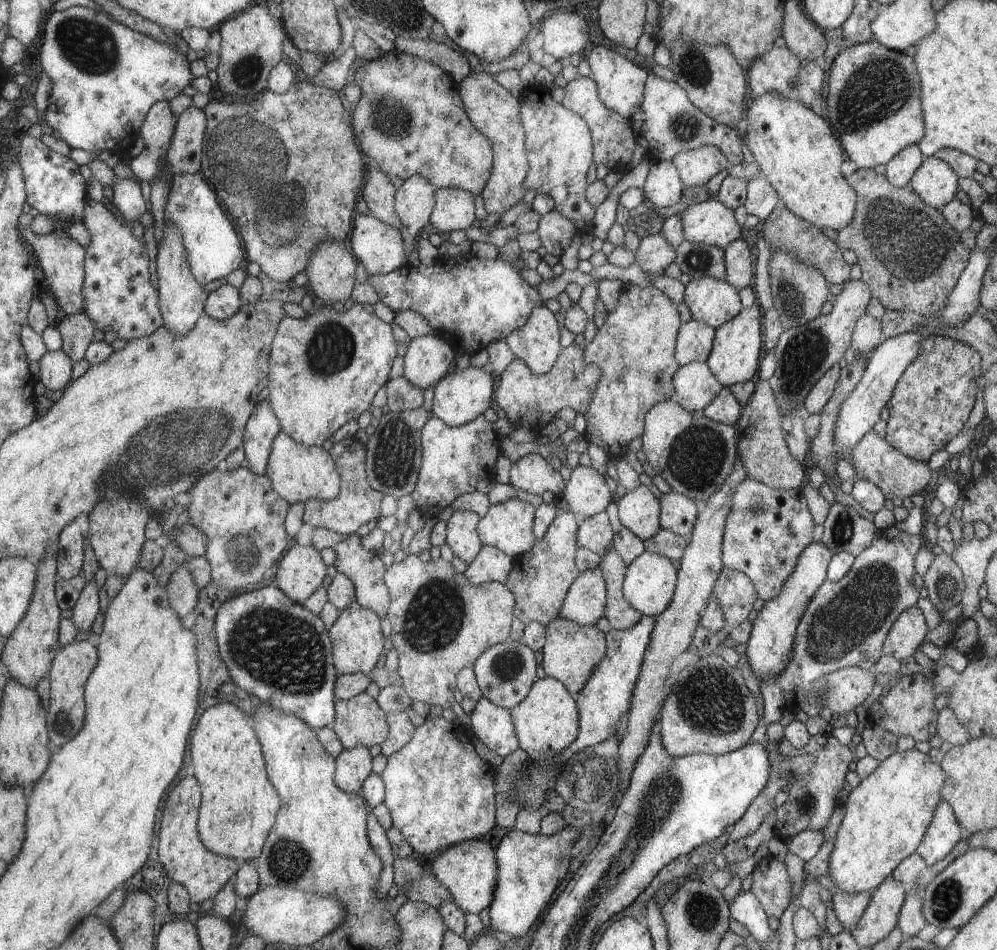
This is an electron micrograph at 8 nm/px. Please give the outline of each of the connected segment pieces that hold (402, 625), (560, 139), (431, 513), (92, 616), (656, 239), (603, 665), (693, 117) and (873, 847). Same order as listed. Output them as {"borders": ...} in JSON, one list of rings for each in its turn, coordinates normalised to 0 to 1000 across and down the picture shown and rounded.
{"borders":[[[[410,584],[409,587],[403,589],[401,593],[395,593],[391,598],[386,601],[385,614],[390,620],[390,627],[392,634],[389,640],[388,652],[393,656],[393,677],[395,677],[395,683],[399,687],[401,694],[400,703],[398,709],[401,712],[401,722],[410,732],[412,738],[423,738],[425,741],[433,743],[442,743],[443,746],[449,746],[452,744],[454,738],[456,738],[455,728],[459,724],[459,711],[466,702],[474,702],[477,695],[489,682],[494,679],[506,677],[507,675],[514,674],[515,660],[516,660],[516,627],[517,625],[509,619],[508,616],[504,616],[502,613],[492,612],[483,616],[476,616],[469,612],[469,608],[465,604],[459,604],[455,599],[455,596],[444,589],[442,586],[439,589],[429,589],[429,592],[423,592],[419,584]]],[[[537,88],[527,91],[522,99],[522,114],[525,121],[522,122],[524,133],[527,137],[527,159],[529,162],[528,171],[531,172],[532,183],[529,185],[528,200],[536,200],[539,204],[552,206],[557,214],[557,221],[563,224],[569,232],[577,236],[577,240],[583,246],[592,245],[595,241],[594,232],[597,227],[598,219],[594,218],[587,206],[590,197],[589,182],[592,174],[595,173],[595,148],[590,131],[586,124],[580,120],[572,118],[571,114],[564,112],[564,108],[554,105],[552,94],[542,93]]],[[[485,438],[461,449],[452,449],[441,440],[431,440],[422,454],[423,483],[417,512],[411,522],[423,544],[439,544],[459,522],[477,517],[482,505],[493,506],[495,488],[502,482],[502,465],[495,448]]],[[[93,609],[84,617],[77,636],[73,639],[71,653],[79,664],[78,666],[90,664],[93,659],[92,655],[96,653],[96,648],[98,648],[98,644],[103,637],[98,636],[98,634],[104,634],[104,632],[98,632],[98,617]]],[[[661,244],[643,253],[637,266],[637,276],[650,292],[658,292],[666,288],[668,280],[674,278],[679,268],[673,255]]],[[[649,647],[645,652],[629,663],[614,662],[608,668],[609,687],[604,697],[593,708],[592,715],[583,727],[578,729],[578,738],[581,741],[582,749],[582,774],[570,787],[562,794],[558,794],[554,802],[559,809],[570,801],[576,794],[583,792],[585,787],[590,787],[597,783],[602,783],[610,777],[618,776],[620,771],[614,771],[614,764],[630,752],[632,746],[632,733],[636,725],[636,720],[642,708],[644,691],[648,691],[653,679],[653,669],[656,667],[657,651]]],[[[656,78],[650,80],[647,105],[633,126],[639,153],[647,157],[647,165],[655,172],[675,169],[682,160],[702,156],[705,153],[715,153],[722,157],[728,162],[732,174],[746,171],[745,154],[740,138],[721,131],[716,124],[710,123],[704,115],[698,114],[696,107],[689,101],[688,94],[676,86],[668,86]]],[[[917,788],[895,794],[889,800],[883,801],[883,805],[873,817],[865,820],[846,847],[849,857],[831,904],[831,920],[841,937],[853,942],[866,938],[877,939],[911,901],[921,897],[937,855],[945,843],[945,831],[949,820],[950,815],[941,804],[935,802],[931,794]]]]}

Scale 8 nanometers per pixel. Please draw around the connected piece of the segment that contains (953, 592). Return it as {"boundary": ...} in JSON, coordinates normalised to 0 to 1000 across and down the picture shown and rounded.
{"boundary":[[[941,583],[926,609],[930,628],[940,642],[949,645],[965,633],[968,622],[966,603],[953,584]]]}

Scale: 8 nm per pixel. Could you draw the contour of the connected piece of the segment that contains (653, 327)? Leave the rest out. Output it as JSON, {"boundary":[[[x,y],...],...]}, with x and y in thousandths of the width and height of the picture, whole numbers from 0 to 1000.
{"boundary":[[[654,300],[628,301],[620,323],[586,368],[586,380],[603,388],[597,418],[586,436],[589,443],[586,460],[603,471],[613,483],[628,480],[631,467],[648,454],[649,435],[676,416],[676,397],[682,387],[677,377],[682,341],[677,318],[664,305]]]}

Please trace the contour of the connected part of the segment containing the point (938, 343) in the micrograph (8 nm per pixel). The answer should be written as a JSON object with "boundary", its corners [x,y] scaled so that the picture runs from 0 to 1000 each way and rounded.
{"boundary":[[[946,353],[928,354],[923,360],[921,375],[901,400],[896,417],[890,424],[893,440],[889,451],[889,463],[908,480],[931,486],[937,476],[945,475],[965,454],[979,425],[983,395],[984,376],[977,366]]]}

